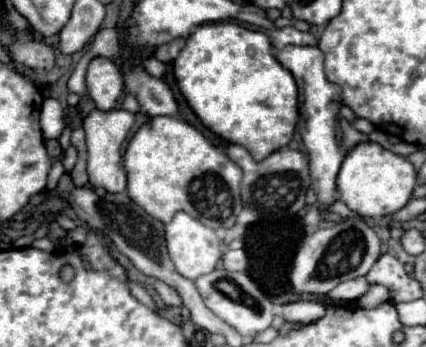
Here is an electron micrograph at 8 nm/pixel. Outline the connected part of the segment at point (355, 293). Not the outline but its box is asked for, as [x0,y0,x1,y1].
[327,276,371,302]

